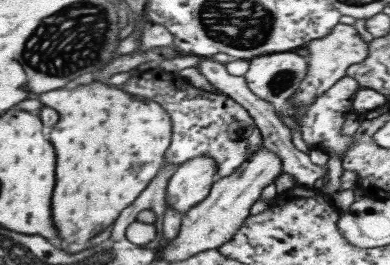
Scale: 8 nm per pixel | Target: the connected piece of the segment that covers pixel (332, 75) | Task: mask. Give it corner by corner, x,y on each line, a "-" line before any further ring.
337,22
327,36
311,40
304,45
309,52
306,56
307,74
292,94
294,95
291,105
293,114
289,115
299,127
302,116
297,114
301,114
307,105
310,105
324,90
335,84
344,75
344,70
348,66
361,62
367,56
368,43
359,36
353,25

